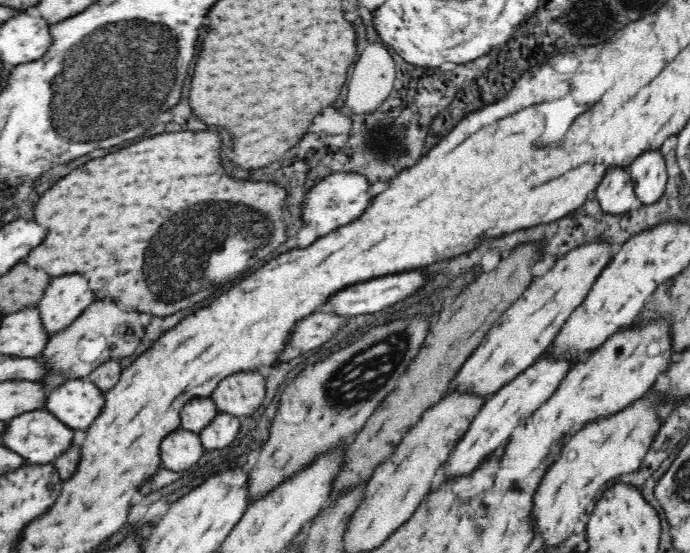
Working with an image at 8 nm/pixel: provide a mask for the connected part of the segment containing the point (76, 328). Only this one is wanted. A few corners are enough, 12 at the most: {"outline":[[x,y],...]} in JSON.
{"outline":[[94,300],[41,356],[47,394],[131,356],[154,315]]}

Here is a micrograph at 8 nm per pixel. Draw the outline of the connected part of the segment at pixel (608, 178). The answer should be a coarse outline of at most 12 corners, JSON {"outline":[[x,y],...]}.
{"outline":[[607,168],[594,193],[602,212],[639,204],[630,173]]}

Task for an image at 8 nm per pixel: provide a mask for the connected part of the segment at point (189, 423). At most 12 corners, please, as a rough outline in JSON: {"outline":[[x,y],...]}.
{"outline":[[210,397],[182,407],[180,428],[199,433],[218,412]]}

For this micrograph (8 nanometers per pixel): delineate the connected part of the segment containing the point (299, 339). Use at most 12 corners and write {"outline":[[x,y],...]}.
{"outline":[[314,312],[296,322],[280,362],[310,354],[350,316]]}

